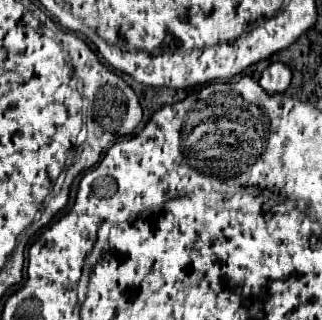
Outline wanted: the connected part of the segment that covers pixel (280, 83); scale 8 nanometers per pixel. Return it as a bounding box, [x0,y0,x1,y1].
[259,63,291,95]

